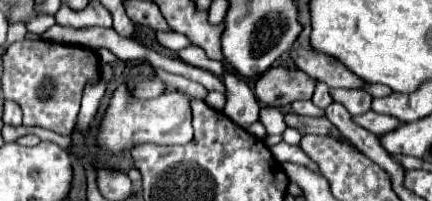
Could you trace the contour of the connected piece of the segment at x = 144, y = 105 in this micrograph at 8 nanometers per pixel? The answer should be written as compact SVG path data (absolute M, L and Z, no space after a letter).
M126 85L114 91L112 103L104 115L98 141L110 151L130 149L136 143L156 141L160 145L184 145L192 139L192 113L190 113L190 99L180 91L168 91L162 97L136 101L130 95Z

